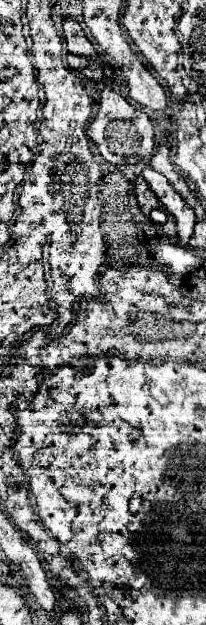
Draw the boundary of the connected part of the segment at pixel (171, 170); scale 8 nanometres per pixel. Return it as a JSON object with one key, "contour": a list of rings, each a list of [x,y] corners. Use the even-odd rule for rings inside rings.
{"contour":[[[166,145],[159,146],[151,157],[150,166],[166,176],[171,184],[174,184],[178,182],[174,181],[174,179],[178,179],[180,176],[176,171],[175,165],[170,162],[169,153],[169,148]],[[162,147],[168,149],[168,151],[158,151],[158,149],[162,149]]]}

